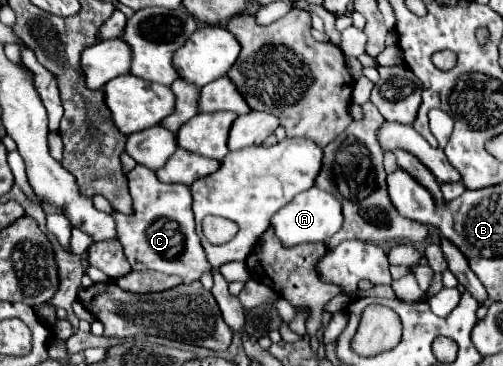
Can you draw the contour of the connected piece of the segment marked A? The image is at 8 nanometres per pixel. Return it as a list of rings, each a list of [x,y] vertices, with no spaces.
[[[310,188],[306,192],[300,192],[292,202],[288,202],[284,208],[280,208],[272,220],[270,228],[280,238],[282,246],[298,246],[304,242],[328,242],[334,232],[338,232],[342,226],[342,210],[338,206],[338,200],[332,194],[326,194],[324,190]]]

